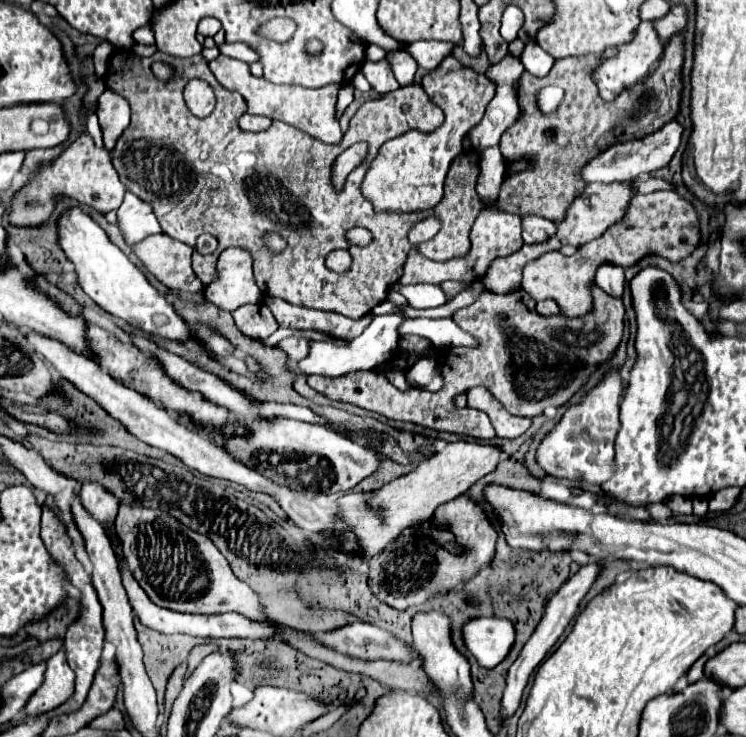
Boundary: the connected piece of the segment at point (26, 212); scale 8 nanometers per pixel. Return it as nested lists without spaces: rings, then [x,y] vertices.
[[[85,131],[75,141],[67,143],[67,147],[57,159],[39,163],[39,167],[29,177],[29,181],[13,195],[11,207],[7,209],[7,219],[15,227],[41,227],[45,221],[49,221],[57,205],[57,197],[77,199],[79,203],[95,209],[97,213],[107,215],[109,211],[119,207],[123,195],[125,195],[125,187],[111,165],[109,153],[105,149],[97,149],[93,139]]]

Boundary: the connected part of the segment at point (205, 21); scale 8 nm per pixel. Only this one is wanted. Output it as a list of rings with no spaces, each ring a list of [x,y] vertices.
[[[203,17],[201,21],[199,21],[199,33],[201,35],[209,35],[209,37],[213,37],[217,31],[221,29],[221,23],[217,21],[217,19],[213,19],[213,17]]]

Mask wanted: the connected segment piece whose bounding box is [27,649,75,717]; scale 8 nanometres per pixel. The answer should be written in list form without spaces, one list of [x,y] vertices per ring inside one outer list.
[[[63,649],[51,657],[47,663],[47,673],[43,685],[33,693],[27,703],[27,713],[37,717],[59,705],[63,705],[75,693],[75,675],[71,667],[65,663]]]

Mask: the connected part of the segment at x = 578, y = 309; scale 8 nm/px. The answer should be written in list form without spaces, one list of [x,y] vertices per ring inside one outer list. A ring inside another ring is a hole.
[[[657,191],[657,193],[649,193],[649,195],[635,195],[631,199],[631,203],[627,205],[627,211],[625,211],[623,219],[619,219],[615,225],[611,225],[599,239],[595,239],[595,241],[585,243],[583,247],[579,247],[573,257],[565,257],[559,251],[551,251],[551,253],[541,255],[539,259],[527,263],[525,269],[523,269],[523,283],[521,283],[521,287],[535,301],[555,299],[557,305],[559,305],[559,309],[563,311],[563,315],[577,317],[577,315],[585,315],[591,309],[591,291],[589,291],[589,285],[593,283],[595,269],[603,261],[609,261],[609,263],[627,267],[627,265],[633,265],[635,261],[639,261],[647,253],[659,253],[659,255],[663,255],[663,257],[667,257],[671,261],[681,261],[683,257],[691,255],[691,251],[695,249],[697,243],[699,243],[699,217],[697,217],[697,213],[695,213],[695,209],[691,207],[689,201],[685,201],[683,197],[679,197],[673,191]]]

